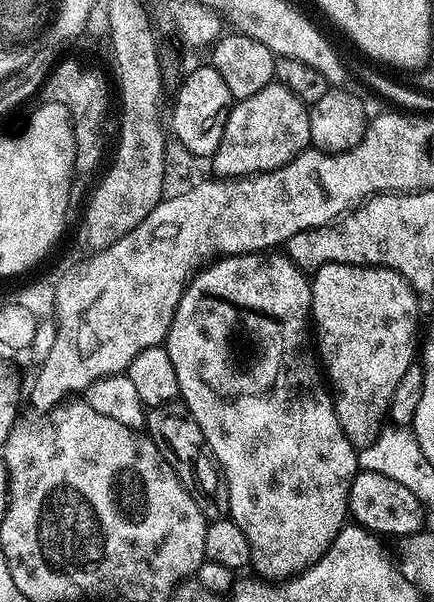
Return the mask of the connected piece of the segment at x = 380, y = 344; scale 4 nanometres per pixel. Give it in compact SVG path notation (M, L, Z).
M326 263L311 274L310 280L314 345L335 390L338 423L359 451L378 439L392 407L394 390L406 375L406 367L417 360L418 294L405 277L375 265Z

